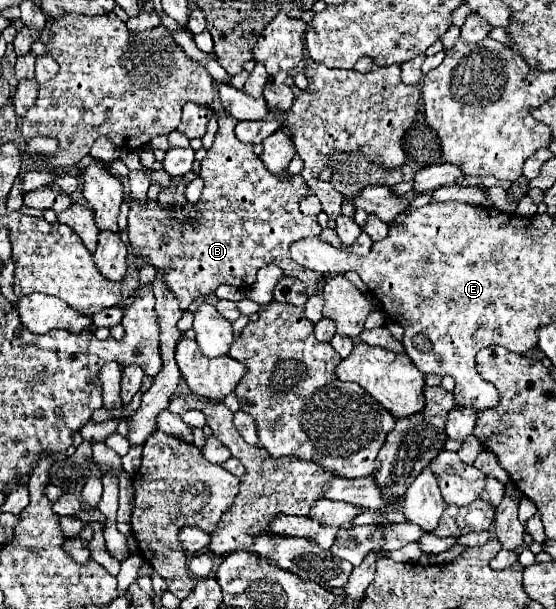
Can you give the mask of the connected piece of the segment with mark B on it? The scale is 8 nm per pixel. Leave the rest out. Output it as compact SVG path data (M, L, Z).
M217 112L215 118L219 130L201 162L199 176L205 186L197 204L163 208L157 200L147 198L139 202L133 196L125 198L131 204L127 234L135 266L151 264L163 276L183 312L197 296L213 294L221 284L231 284L239 290L249 288L257 272L267 264L279 266L285 276L299 278L307 288L307 296L317 294L323 274L301 268L289 256L293 242L321 234L317 216L303 216L299 210L299 202L309 196L305 180L301 176L287 176L283 180L269 172L259 156L255 156L253 144L235 138L233 130L239 120L233 120L227 112Z

